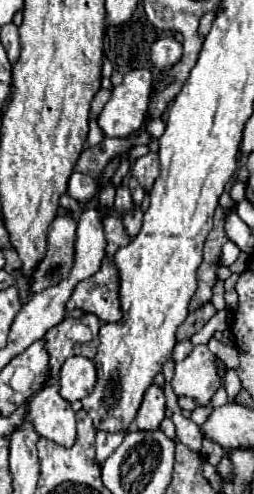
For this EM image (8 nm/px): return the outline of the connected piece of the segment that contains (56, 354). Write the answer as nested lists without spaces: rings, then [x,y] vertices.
[[[62,321],[60,325],[52,327],[52,329],[44,335],[44,339],[46,339],[46,351],[50,353],[50,375],[52,375],[52,377],[58,375],[62,363],[64,363],[68,357],[72,357],[72,355],[92,357],[92,355],[94,355],[92,349],[88,349],[88,347],[76,347],[76,345],[66,337],[70,325],[72,325],[70,321]]]

